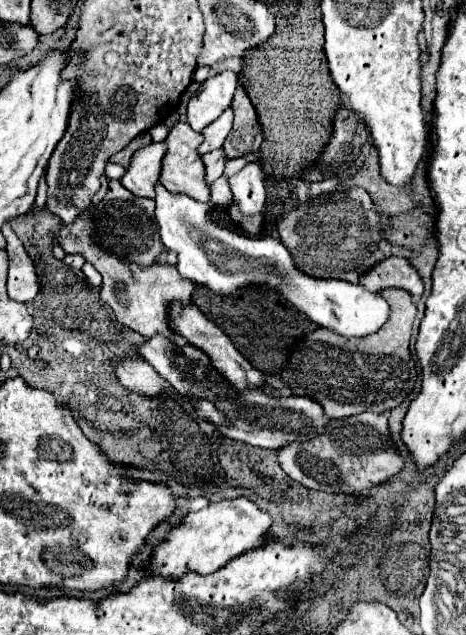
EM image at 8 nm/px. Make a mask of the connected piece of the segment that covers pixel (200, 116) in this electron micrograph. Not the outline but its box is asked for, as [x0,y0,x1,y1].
[188,70,238,132]

